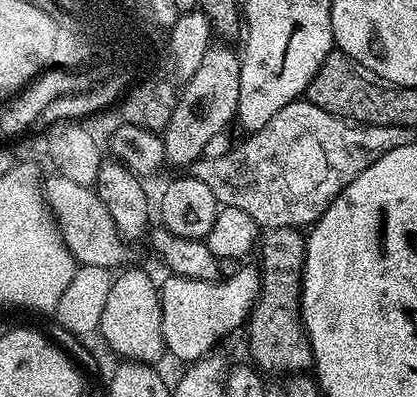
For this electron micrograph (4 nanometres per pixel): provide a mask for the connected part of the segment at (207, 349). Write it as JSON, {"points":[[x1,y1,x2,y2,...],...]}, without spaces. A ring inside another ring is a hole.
{"points":[[243,264,238,273,225,281,200,281,192,277,180,277,167,274,166,280,161,280,158,296,162,310,162,332,166,342,166,351,176,358,183,359,183,364,189,365,197,359,202,359,215,350,214,347,225,335,230,335,238,326,247,322,250,311,258,300,262,284,261,270,254,264]]}

